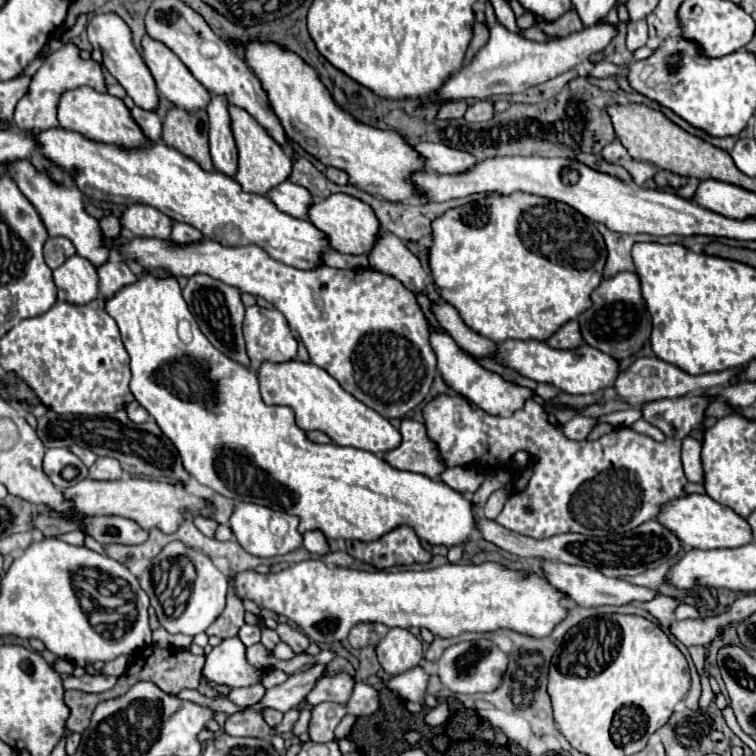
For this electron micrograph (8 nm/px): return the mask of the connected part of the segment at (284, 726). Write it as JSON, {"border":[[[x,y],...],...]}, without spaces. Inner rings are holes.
{"border":[[[293,708],[293,710],[285,712],[285,716],[283,716],[281,724],[277,724],[273,730],[275,730],[277,734],[285,734],[285,732],[291,732],[291,728],[293,728],[293,724],[295,724],[295,720],[297,720],[297,718],[299,718],[299,710],[297,710],[297,708]]]}

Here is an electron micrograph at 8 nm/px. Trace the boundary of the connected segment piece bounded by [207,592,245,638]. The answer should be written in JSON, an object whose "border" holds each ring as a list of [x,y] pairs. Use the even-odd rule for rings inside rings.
{"border":[[[229,592],[227,594],[227,606],[223,610],[223,614],[207,628],[207,634],[215,634],[215,636],[221,636],[221,638],[229,638],[229,636],[237,636],[239,628],[245,624],[243,622],[243,614],[245,614],[245,608],[241,604],[241,600]]]}

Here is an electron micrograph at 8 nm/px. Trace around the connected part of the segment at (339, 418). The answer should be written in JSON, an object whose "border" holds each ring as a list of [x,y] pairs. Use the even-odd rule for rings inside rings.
{"border":[[[287,360],[263,362],[259,368],[261,396],[267,404],[283,404],[295,410],[297,426],[303,430],[321,430],[339,446],[353,446],[373,454],[383,454],[401,442],[401,434],[387,418],[367,408],[363,402],[347,394],[339,382],[313,362]]]}

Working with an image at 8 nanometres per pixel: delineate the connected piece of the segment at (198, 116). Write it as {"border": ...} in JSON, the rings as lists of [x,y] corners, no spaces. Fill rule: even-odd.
{"border":[[[171,108],[163,122],[163,142],[187,158],[195,160],[203,170],[211,172],[211,156],[209,156],[209,118],[205,110],[187,112],[183,108]]]}

